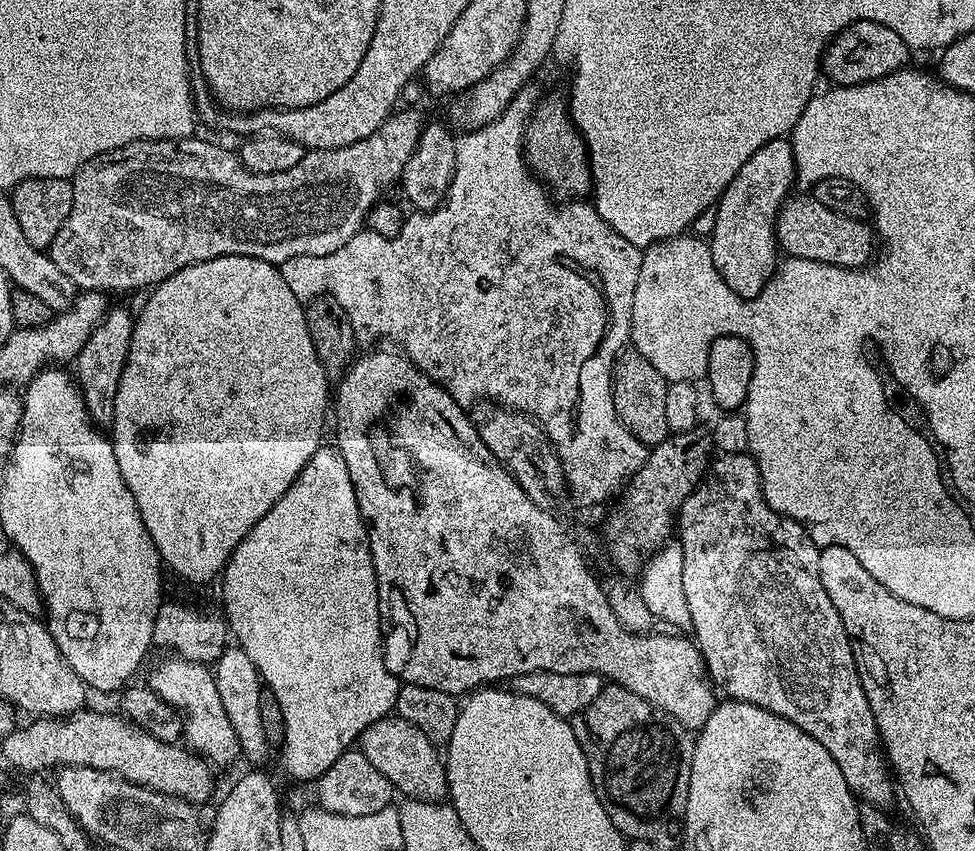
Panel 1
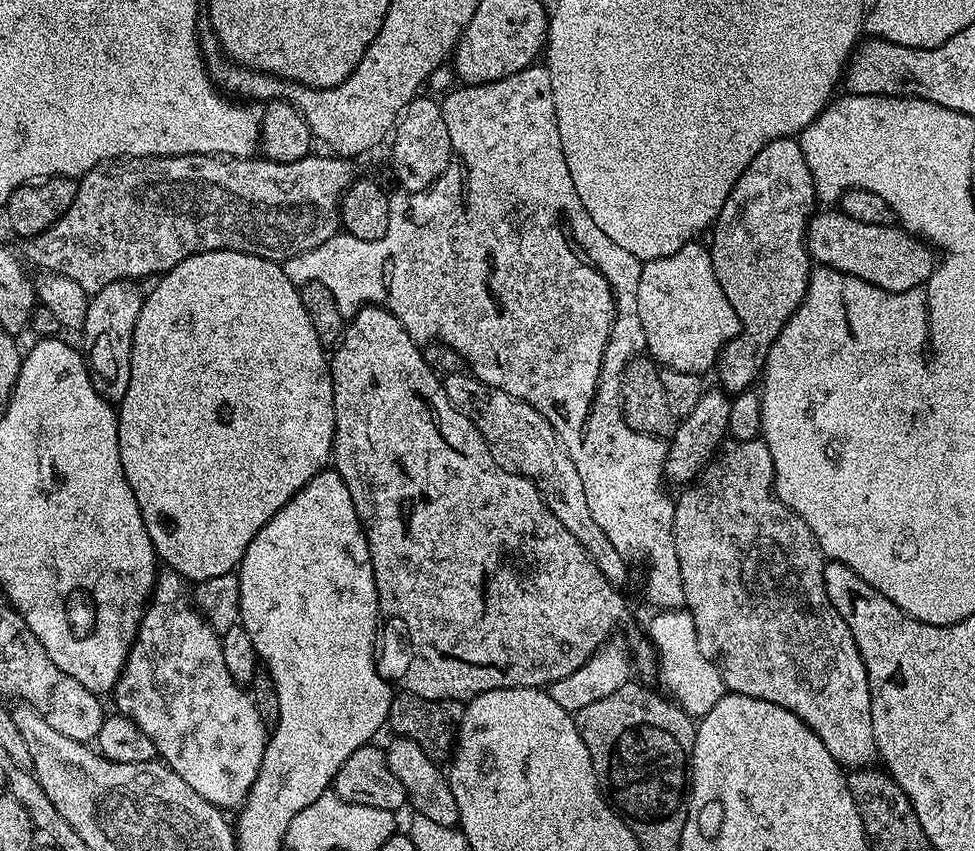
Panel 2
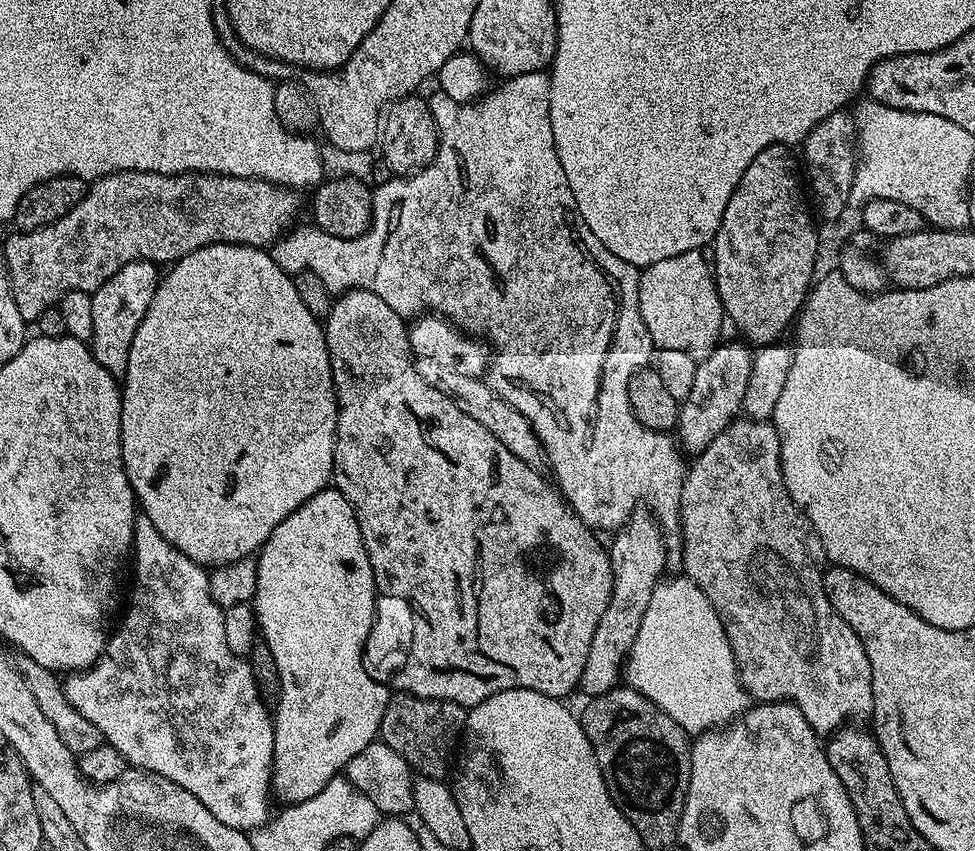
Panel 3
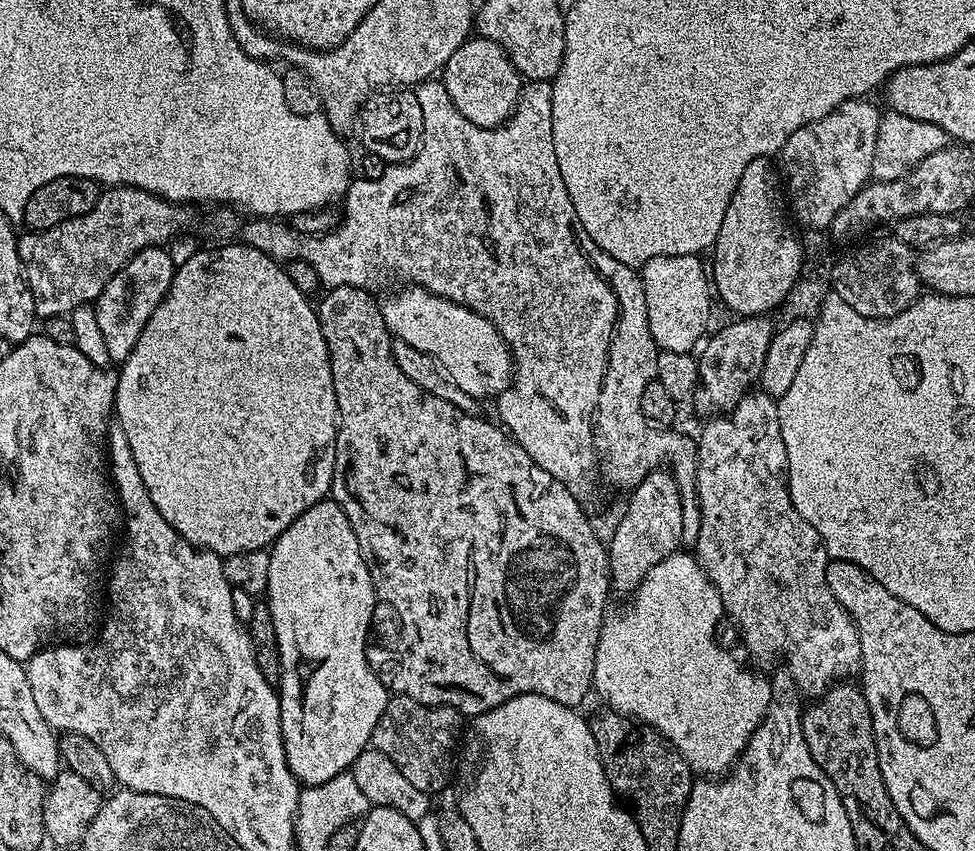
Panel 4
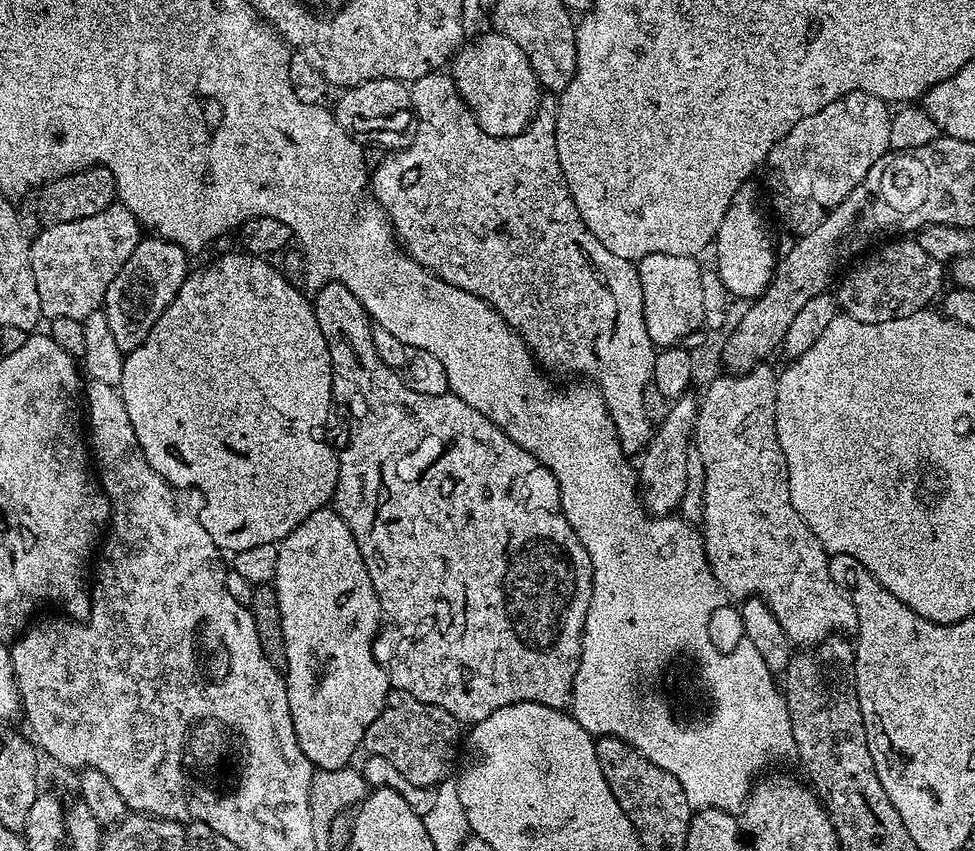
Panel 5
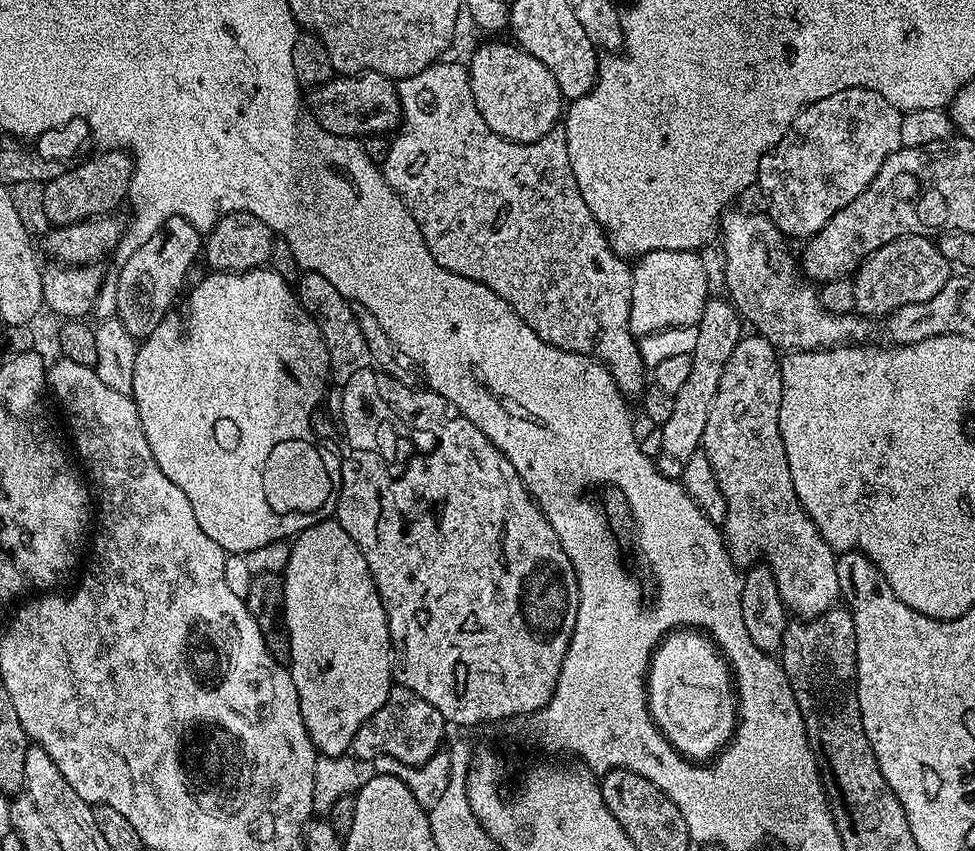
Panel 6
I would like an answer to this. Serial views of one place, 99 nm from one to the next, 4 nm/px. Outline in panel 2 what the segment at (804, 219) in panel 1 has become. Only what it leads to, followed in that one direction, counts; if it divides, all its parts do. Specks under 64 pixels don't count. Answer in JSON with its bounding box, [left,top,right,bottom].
[807,211,938,292]

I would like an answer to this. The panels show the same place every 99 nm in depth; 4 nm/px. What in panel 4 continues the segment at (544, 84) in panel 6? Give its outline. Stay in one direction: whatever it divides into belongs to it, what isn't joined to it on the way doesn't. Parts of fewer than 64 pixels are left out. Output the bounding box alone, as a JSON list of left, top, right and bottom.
[440,36,524,128]

